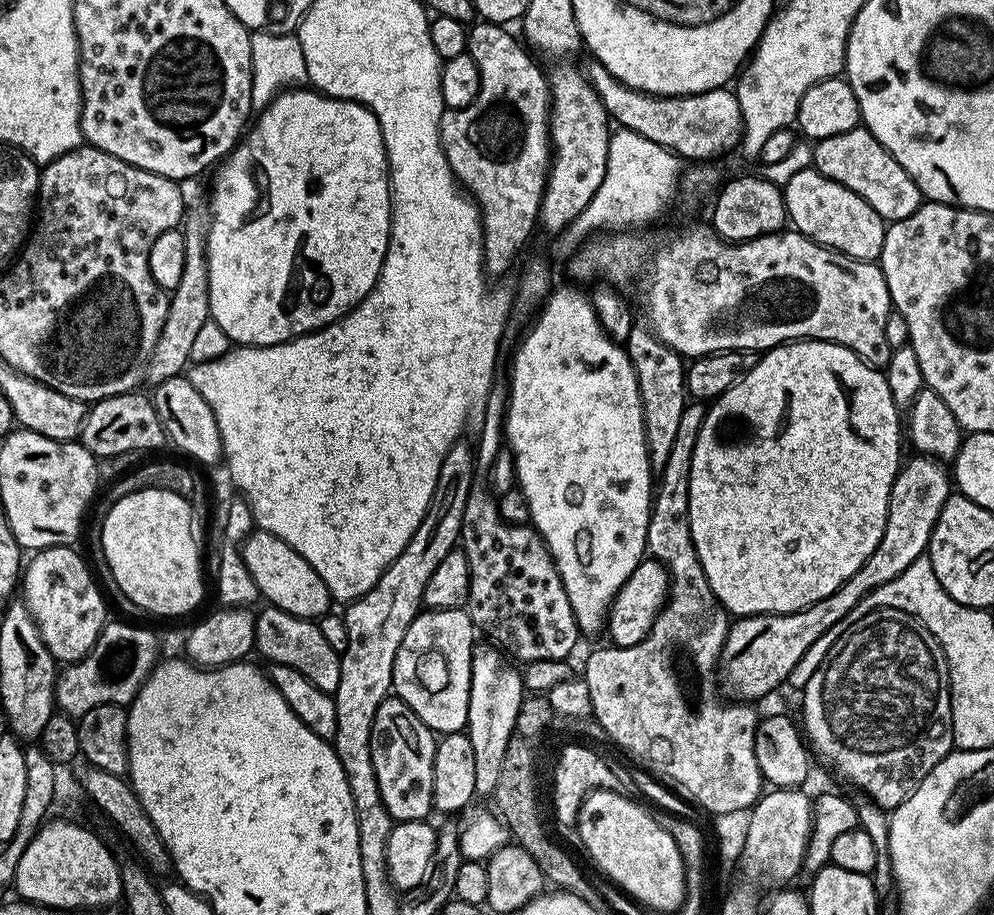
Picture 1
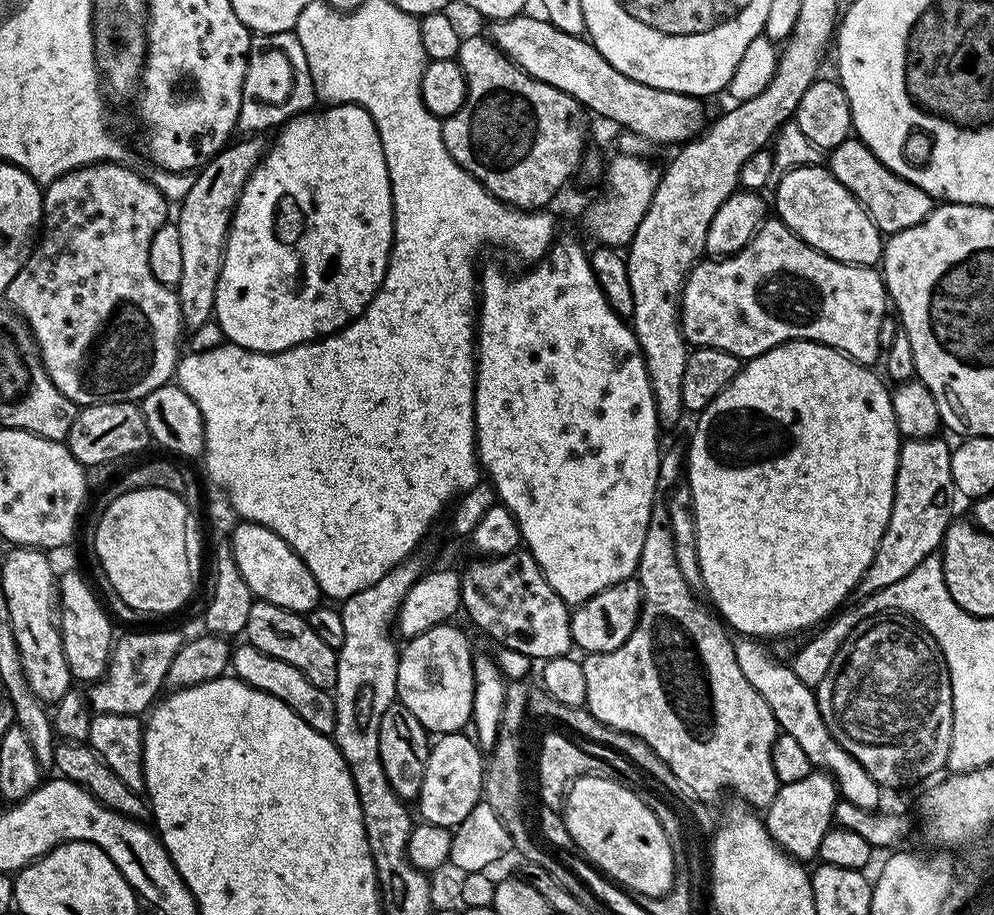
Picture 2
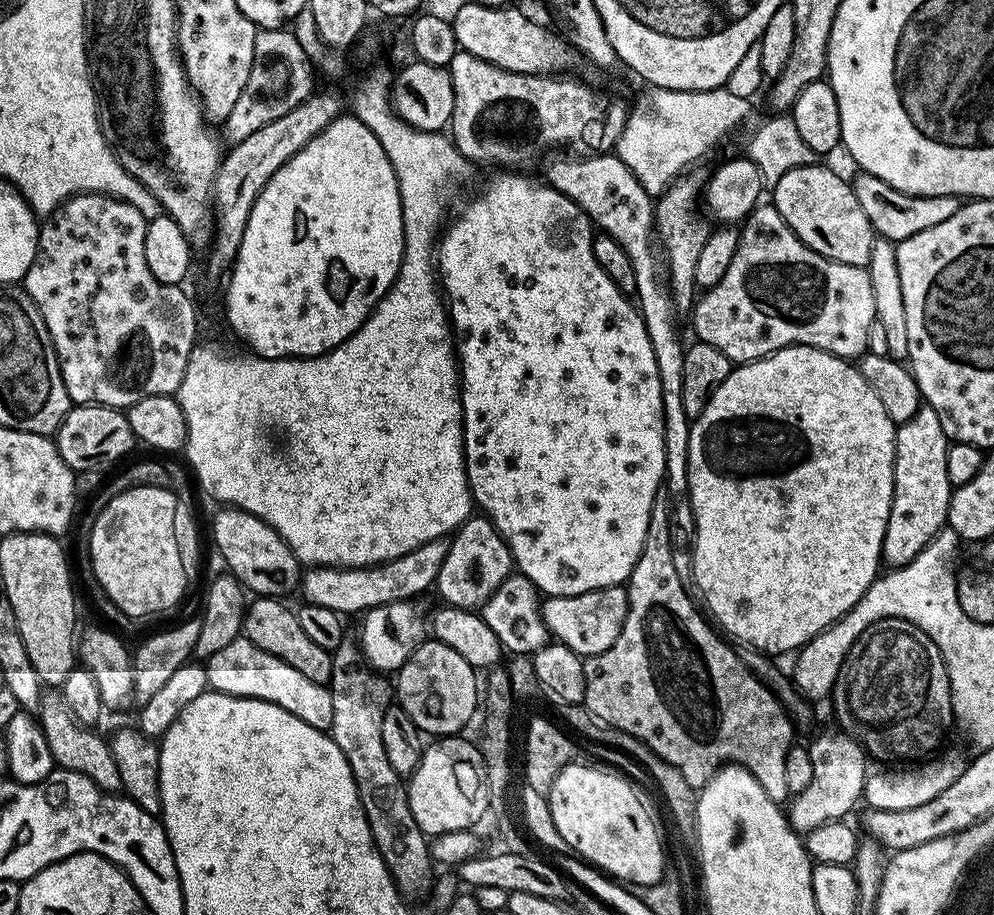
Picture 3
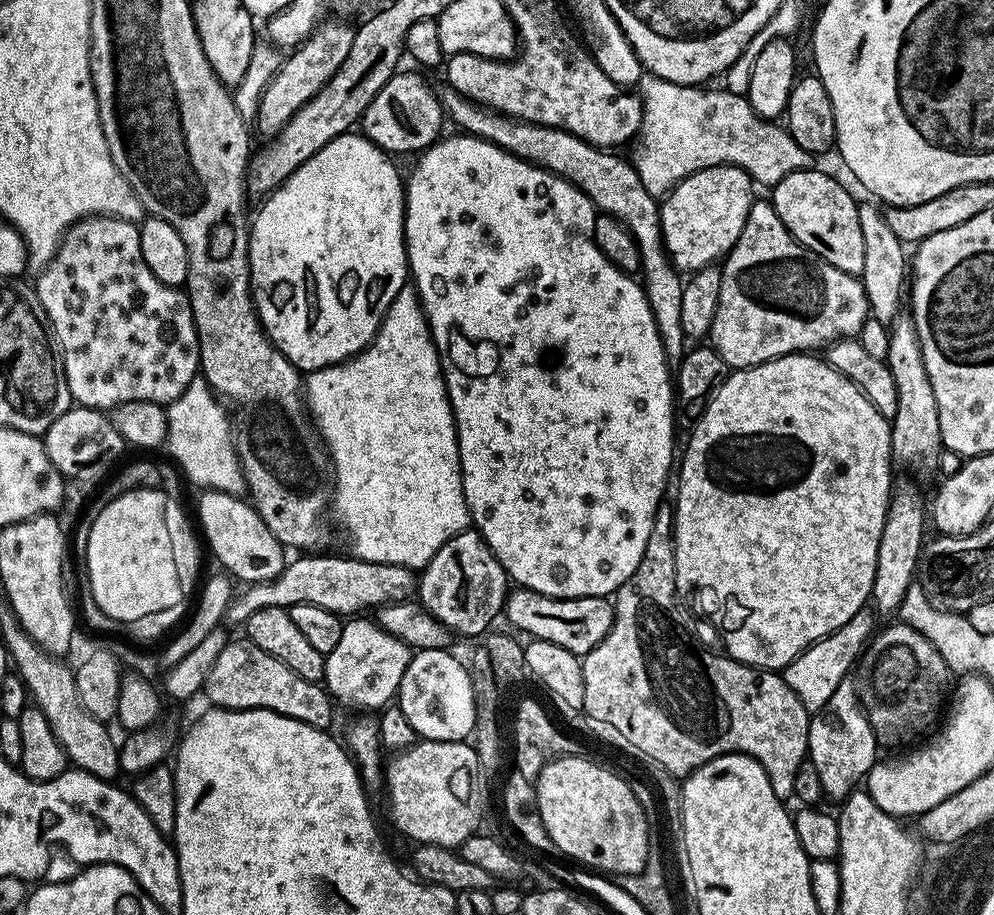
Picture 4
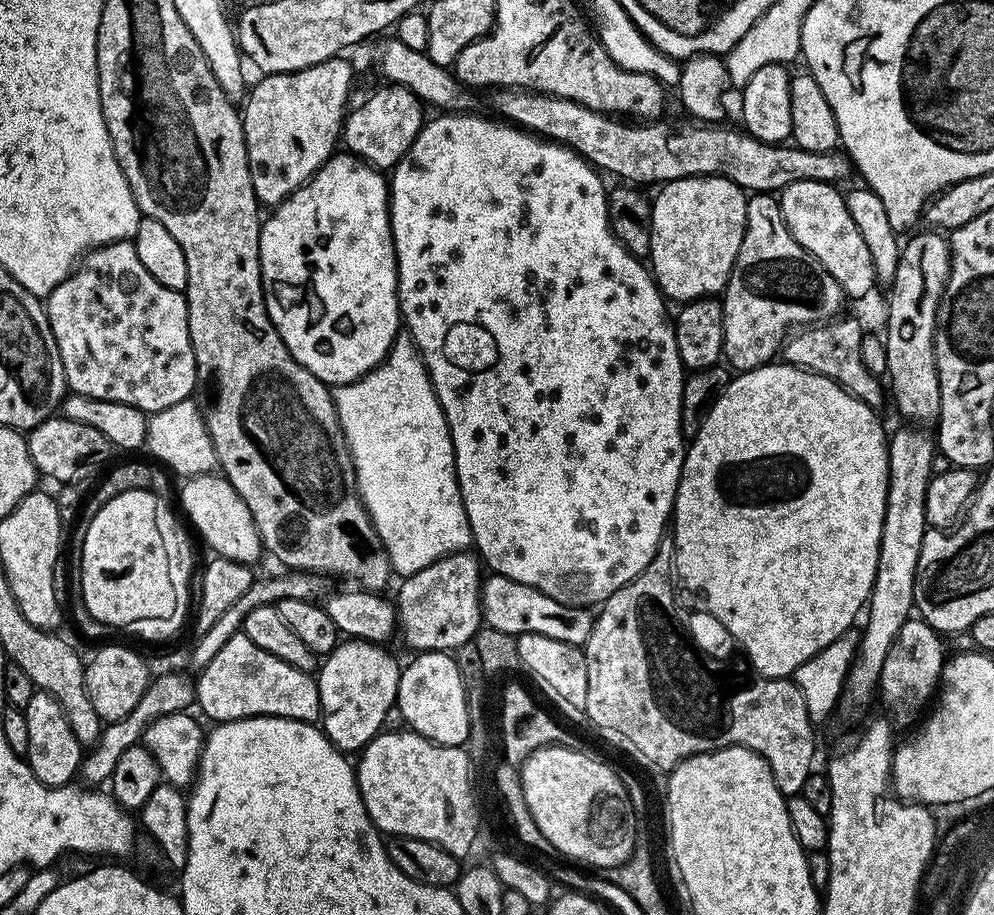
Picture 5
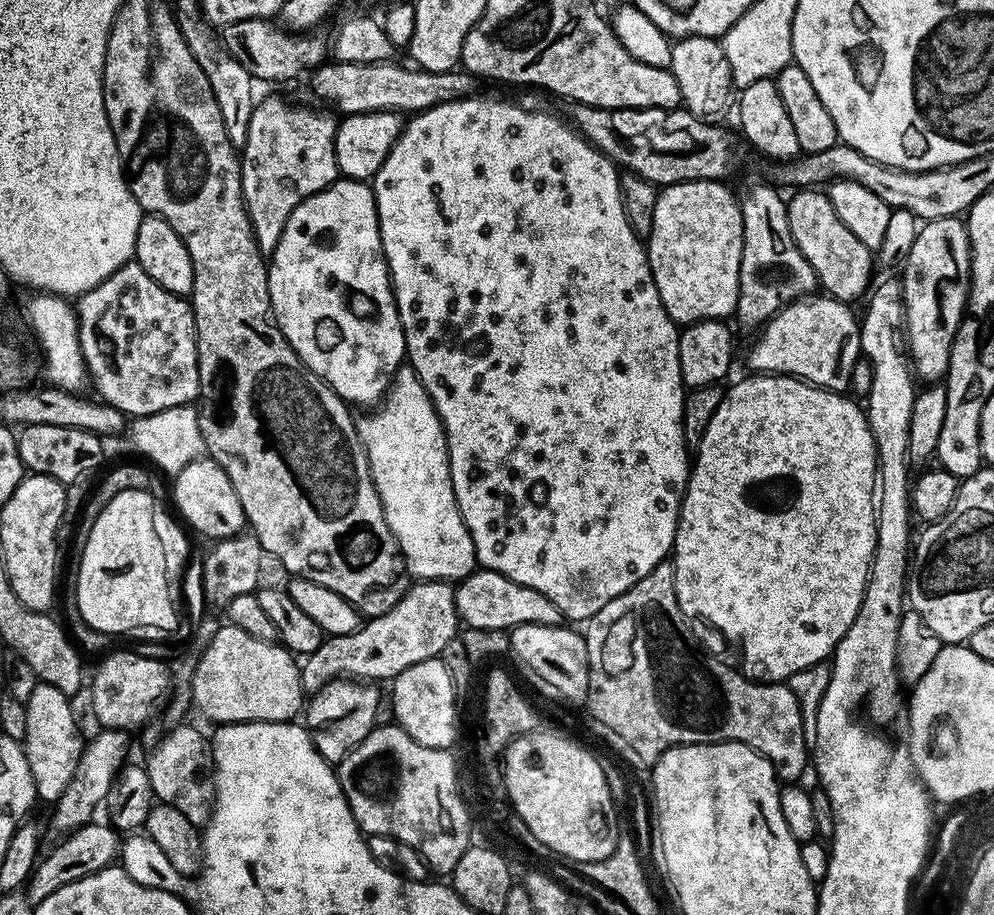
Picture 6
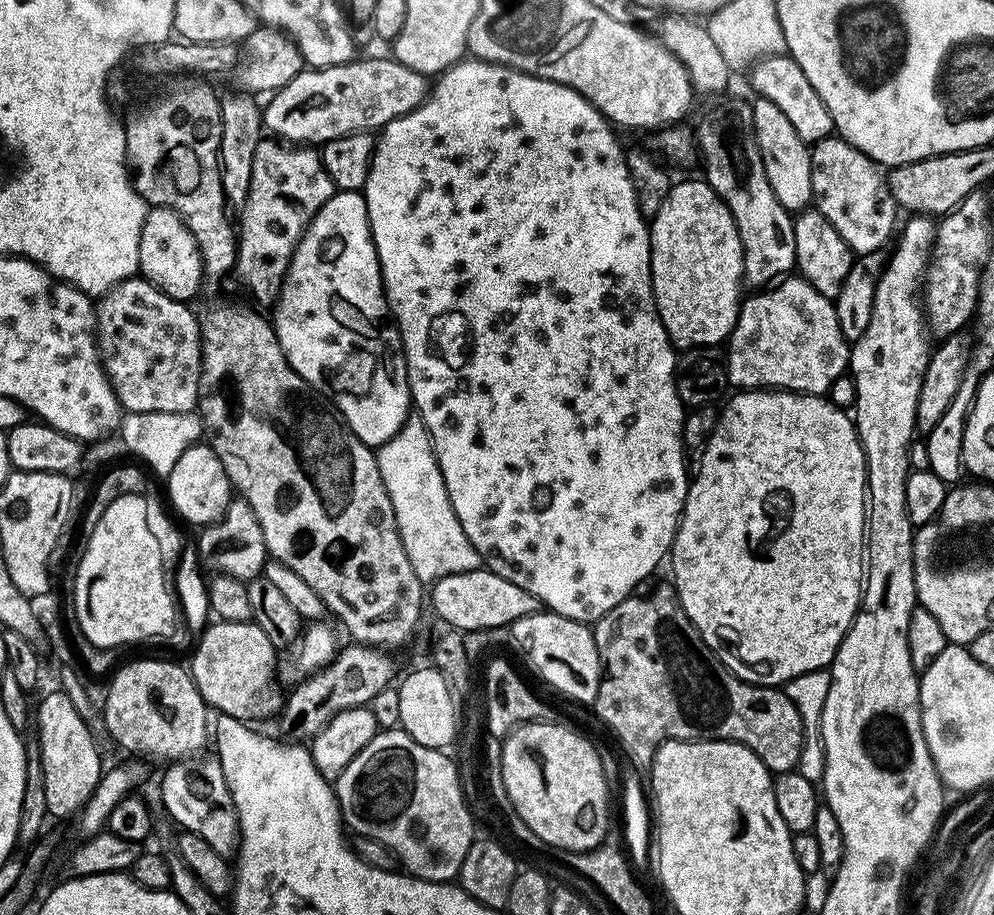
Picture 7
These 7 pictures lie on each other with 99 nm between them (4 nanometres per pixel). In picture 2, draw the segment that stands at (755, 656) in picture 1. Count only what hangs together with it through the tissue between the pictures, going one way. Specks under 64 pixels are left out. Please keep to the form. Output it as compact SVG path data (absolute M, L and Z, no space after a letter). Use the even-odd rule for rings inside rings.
M905 439L901 443L890 522L878 542L878 550L866 574L859 582L861 597L872 596L878 590L886 590L886 586L894 586L894 582L906 578L918 562L933 555L943 545L948 525L954 519L951 504L952 496L955 497L957 491L950 474L952 448L940 439Z

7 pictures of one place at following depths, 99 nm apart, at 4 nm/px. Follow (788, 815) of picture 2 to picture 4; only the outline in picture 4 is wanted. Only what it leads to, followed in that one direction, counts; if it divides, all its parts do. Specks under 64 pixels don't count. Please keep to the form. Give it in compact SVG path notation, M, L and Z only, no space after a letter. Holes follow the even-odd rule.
M855 679L843 680L830 694L830 702L817 712L811 713L808 722L808 754L807 759L818 770L818 778L822 778L822 790L830 801L843 801L857 787L856 784L867 777L872 765L878 759L878 741L870 722L860 707L860 690Z

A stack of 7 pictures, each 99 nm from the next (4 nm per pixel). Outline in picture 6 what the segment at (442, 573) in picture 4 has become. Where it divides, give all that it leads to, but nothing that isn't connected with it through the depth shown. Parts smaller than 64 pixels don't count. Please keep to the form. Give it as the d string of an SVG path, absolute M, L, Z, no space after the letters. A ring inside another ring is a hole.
M421 580L413 585L390 611L371 617L354 634L325 637L322 646L301 665L305 695L316 695L331 679L345 674L366 682L395 681L402 670L418 662L437 659L444 647L457 639L462 621L456 613L455 587L447 580Z

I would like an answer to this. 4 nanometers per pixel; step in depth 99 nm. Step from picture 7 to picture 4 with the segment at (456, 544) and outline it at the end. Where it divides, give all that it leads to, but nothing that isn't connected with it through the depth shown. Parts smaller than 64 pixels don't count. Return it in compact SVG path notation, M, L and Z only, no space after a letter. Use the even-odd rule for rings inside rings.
M406 286L398 290L394 302L390 302L386 310L384 321L378 326L367 348L352 359L342 361L341 364L331 364L325 368L319 368L317 372L307 373L302 387L311 419L332 460L334 491L330 508L333 513L336 511L337 522L348 531L348 540L352 543L351 555L366 562L392 563L394 566L413 570L423 569L424 565L430 562L430 558L434 558L434 554L438 554L438 550L442 550L442 546L450 542L450 538L454 538L469 527L470 517L460 473L460 447L456 441L456 419L452 413L452 404L448 401L440 355L436 349L436 343L432 340L432 332L428 329L428 320L424 316L424 311L420 309L420 297L416 295L415 287Z

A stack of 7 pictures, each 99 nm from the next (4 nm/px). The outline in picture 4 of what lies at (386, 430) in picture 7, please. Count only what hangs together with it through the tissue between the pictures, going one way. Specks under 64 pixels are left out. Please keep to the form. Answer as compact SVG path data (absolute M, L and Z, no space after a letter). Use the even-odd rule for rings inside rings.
M355 131L344 132L338 138L326 142L318 154L306 158L294 174L290 174L275 188L263 201L264 204L250 220L248 233L248 269L252 279L252 307L256 310L256 316L260 319L260 325L264 327L264 333L268 335L273 346L295 366L301 373L317 372L319 368L325 368L331 364L341 364L344 360L350 360L357 356L364 348L371 344L378 326L384 321L386 310L390 302L398 294L398 290L406 287L409 279L408 248L404 245L404 194L406 191L402 172L392 165L393 157L384 149L379 148L374 141L369 140L363 134Z

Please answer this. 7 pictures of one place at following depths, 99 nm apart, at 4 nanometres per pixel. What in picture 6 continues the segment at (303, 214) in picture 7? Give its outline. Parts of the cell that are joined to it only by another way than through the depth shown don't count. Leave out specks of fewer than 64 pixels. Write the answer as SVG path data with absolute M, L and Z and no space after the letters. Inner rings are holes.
M268 96L257 103L250 114L250 130L246 130L246 142L240 156L240 181L244 205L254 230L256 244L264 254L270 254L282 238L286 218L308 196L313 196L330 186L338 178L336 171L336 126L337 117L323 116L320 112L311 112L308 108L299 108L296 104L287 104L280 96Z

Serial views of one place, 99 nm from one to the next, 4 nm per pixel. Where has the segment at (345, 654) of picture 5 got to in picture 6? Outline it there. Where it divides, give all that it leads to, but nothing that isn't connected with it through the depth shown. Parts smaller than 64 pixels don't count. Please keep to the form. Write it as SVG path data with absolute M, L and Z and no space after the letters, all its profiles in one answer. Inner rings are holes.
M352 678L331 679L319 693L311 697L306 708L306 727L312 734L312 740L316 744L317 750L327 758L329 762L339 762L363 742L368 737L373 728L377 727L378 719L376 715L380 712L380 692L379 687L368 682L357 682Z

